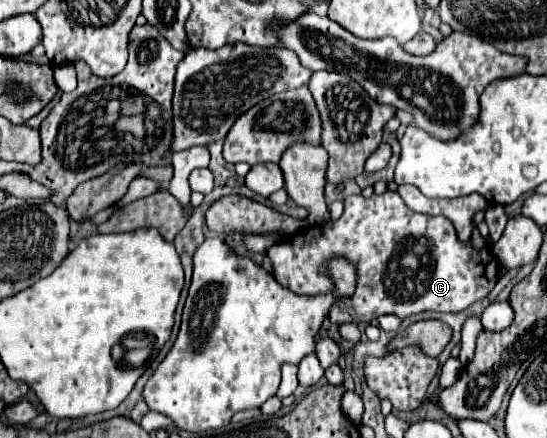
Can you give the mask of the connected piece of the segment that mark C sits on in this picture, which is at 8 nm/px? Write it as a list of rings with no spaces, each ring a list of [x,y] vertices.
[[[386,190],[384,194],[372,194],[370,198],[364,198],[362,194],[358,196],[348,196],[344,200],[344,214],[338,220],[330,220],[324,226],[306,226],[298,230],[296,234],[288,236],[286,240],[280,240],[278,244],[268,248],[268,258],[274,268],[274,278],[290,288],[292,292],[308,292],[308,294],[318,294],[318,292],[328,292],[332,288],[330,278],[326,278],[324,264],[332,256],[346,256],[358,266],[358,288],[354,296],[346,300],[338,300],[334,308],[330,310],[330,320],[334,324],[370,324],[374,318],[382,314],[396,314],[400,318],[412,316],[416,312],[424,310],[434,310],[434,312],[462,312],[474,302],[486,298],[490,290],[498,282],[498,262],[486,264],[484,254],[486,248],[474,248],[472,240],[460,242],[456,236],[454,226],[450,220],[444,216],[428,216],[428,214],[418,214],[412,212],[404,200],[400,198],[398,192]]]

